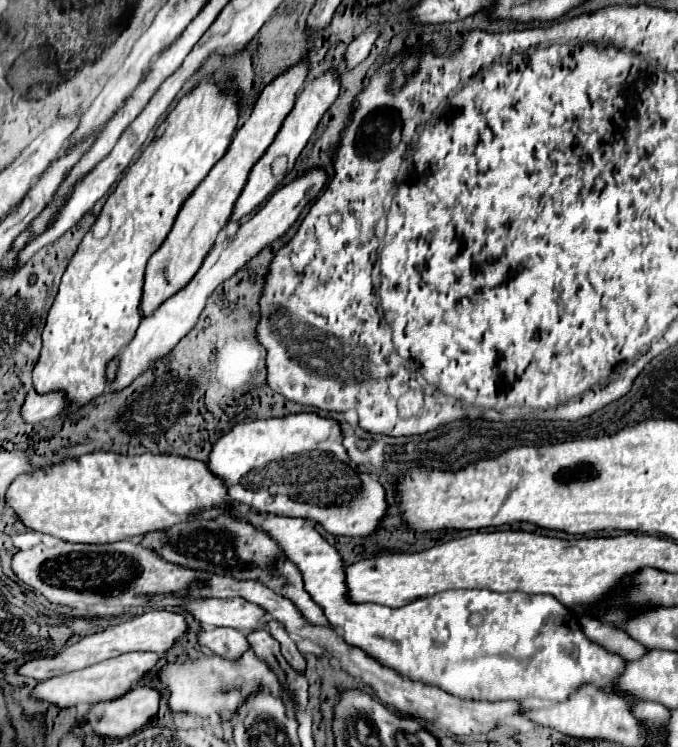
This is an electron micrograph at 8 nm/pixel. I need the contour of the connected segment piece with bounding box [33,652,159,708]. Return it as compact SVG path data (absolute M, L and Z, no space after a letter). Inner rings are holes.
M129 652L119 658L109 658L107 662L99 662L97 666L89 666L89 668L83 668L83 670L77 670L71 674L43 680L37 684L33 694L37 698L51 702L55 706L61 706L61 708L93 706L97 702L115 700L115 698L121 698L123 694L127 694L133 688L133 684L137 684L147 672L151 672L155 668L157 662L159 662L159 654L155 654L155 652Z

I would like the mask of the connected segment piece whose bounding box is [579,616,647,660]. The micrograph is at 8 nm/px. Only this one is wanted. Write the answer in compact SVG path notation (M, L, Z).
M579 616L579 624L589 640L597 642L599 646L603 646L609 652L621 654L625 660L637 660L647 652L647 648L643 644L637 644L635 640L627 638L621 630L615 630L603 622L597 622L595 618Z

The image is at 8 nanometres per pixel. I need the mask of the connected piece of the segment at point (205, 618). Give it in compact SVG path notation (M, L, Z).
M243 598L231 600L207 600L207 602L189 602L187 610L203 624L203 626L223 626L233 628L243 634L251 634L255 630L267 630L267 614L263 608L243 602Z

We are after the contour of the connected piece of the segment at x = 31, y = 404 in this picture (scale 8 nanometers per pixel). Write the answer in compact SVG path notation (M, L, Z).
M31 388L23 404L23 418L27 418L27 422L39 422L45 418L53 418L57 414L63 414L69 408L67 402L69 400L61 392L39 394Z

